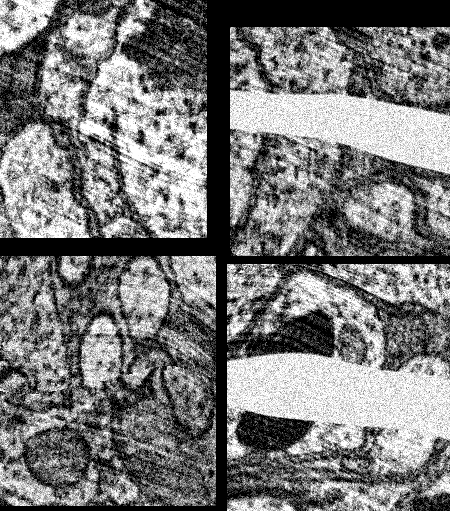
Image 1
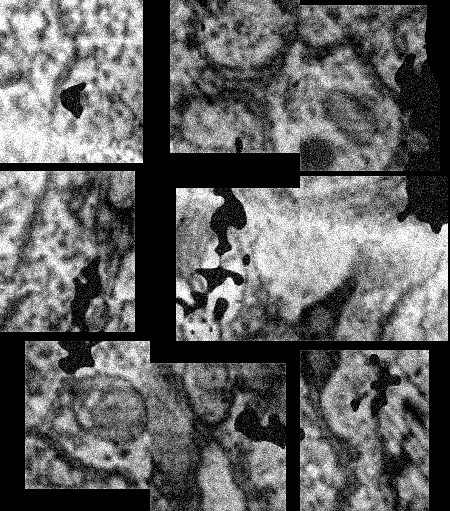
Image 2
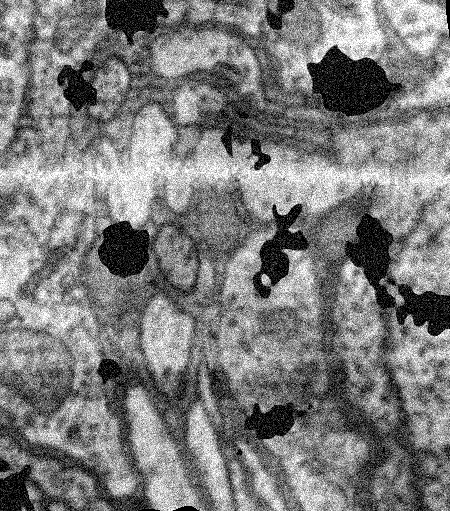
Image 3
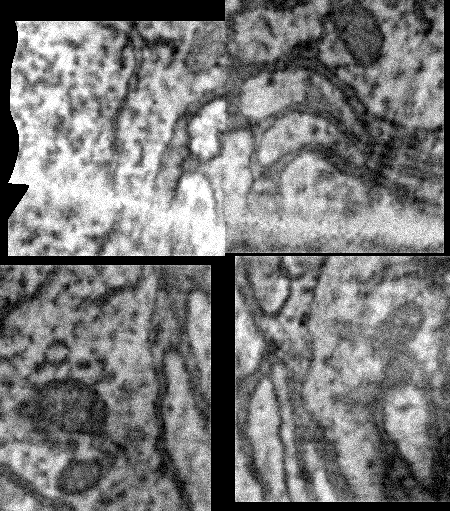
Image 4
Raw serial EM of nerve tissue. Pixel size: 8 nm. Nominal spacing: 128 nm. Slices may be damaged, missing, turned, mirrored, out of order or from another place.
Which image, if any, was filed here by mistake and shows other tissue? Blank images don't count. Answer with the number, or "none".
none

